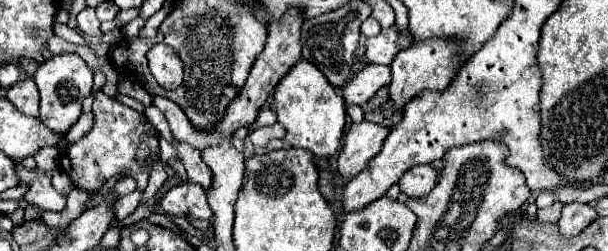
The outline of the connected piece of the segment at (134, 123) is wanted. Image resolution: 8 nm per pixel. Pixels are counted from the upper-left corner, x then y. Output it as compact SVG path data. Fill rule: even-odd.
M103 92L95 94L95 102L93 102L93 114L95 114L95 126L89 134L85 134L77 144L69 146L63 154L63 158L59 160L61 170L71 178L71 182L75 184L75 188L81 188L89 194L99 192L99 188L113 176L131 176L137 182L137 190L145 190L147 182L149 182L149 170L151 164L161 160L159 156L159 132L155 132L153 128L149 128L149 122L145 118L145 114L117 102L115 98L105 96ZM139 142L149 142L151 146L151 158L149 164L139 166L135 162L135 152Z

